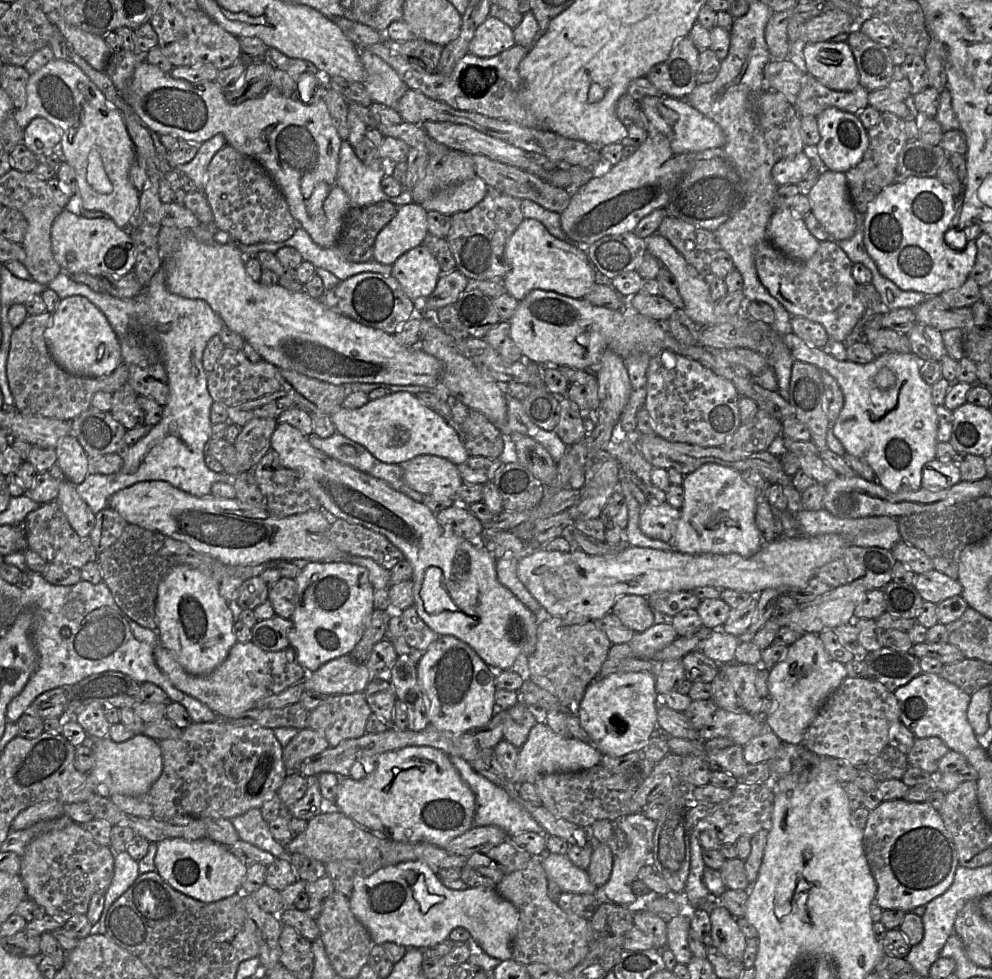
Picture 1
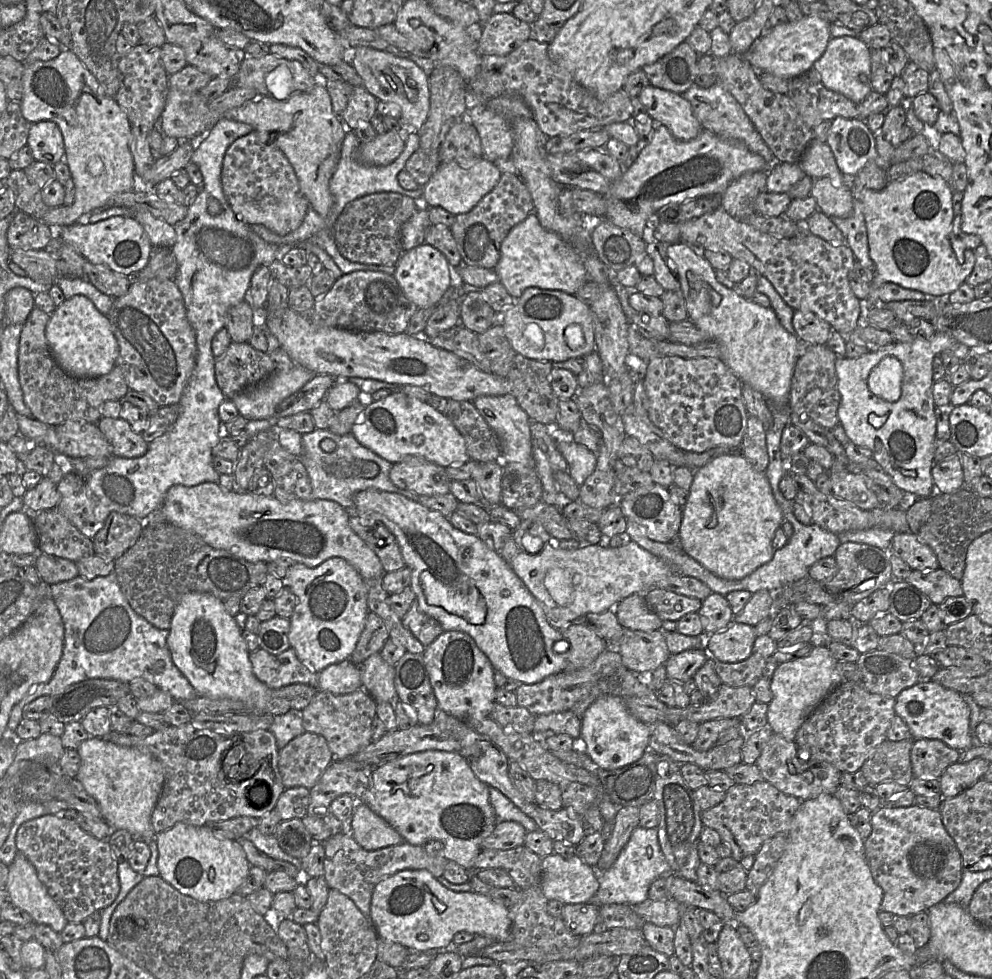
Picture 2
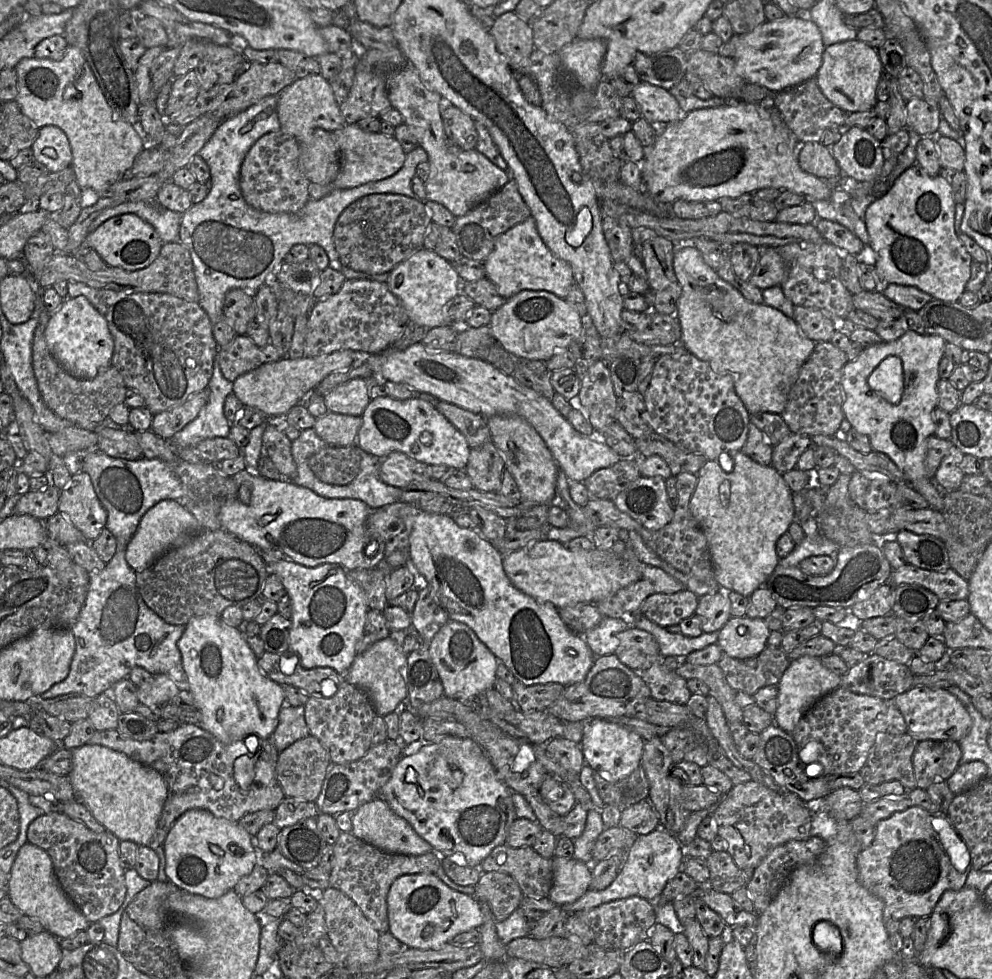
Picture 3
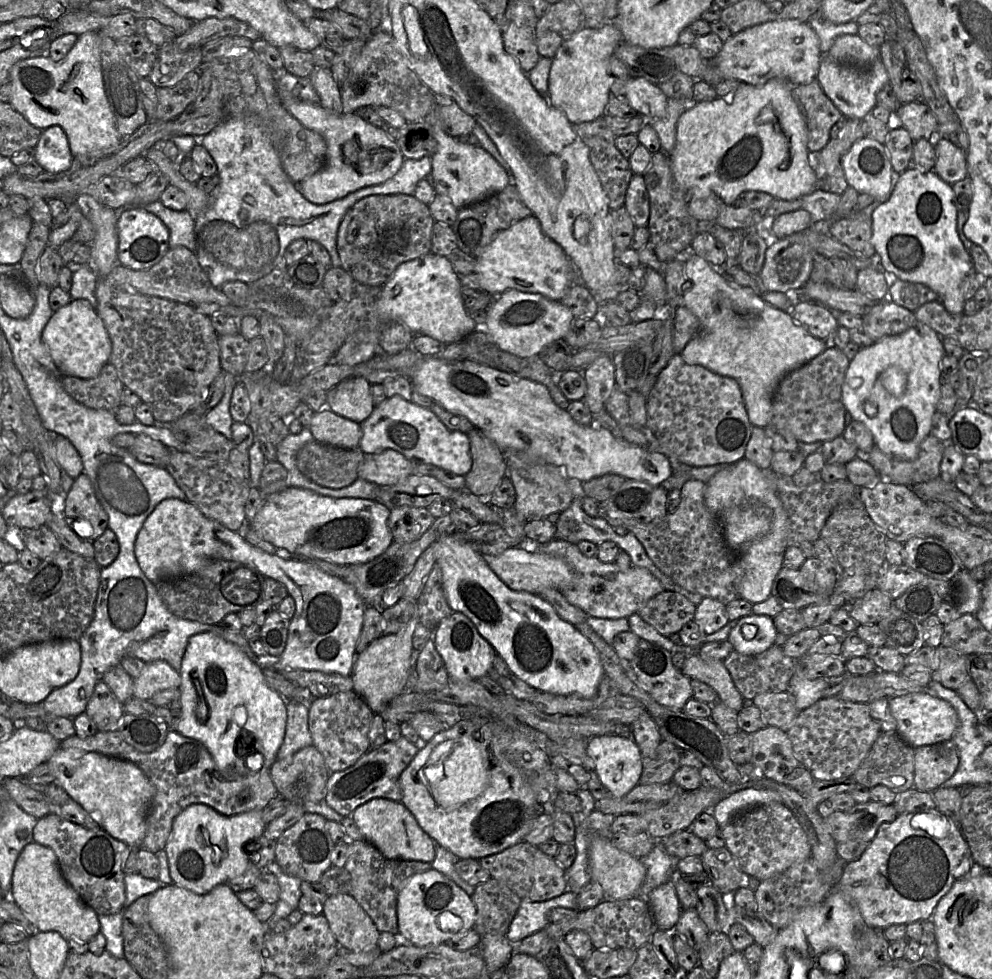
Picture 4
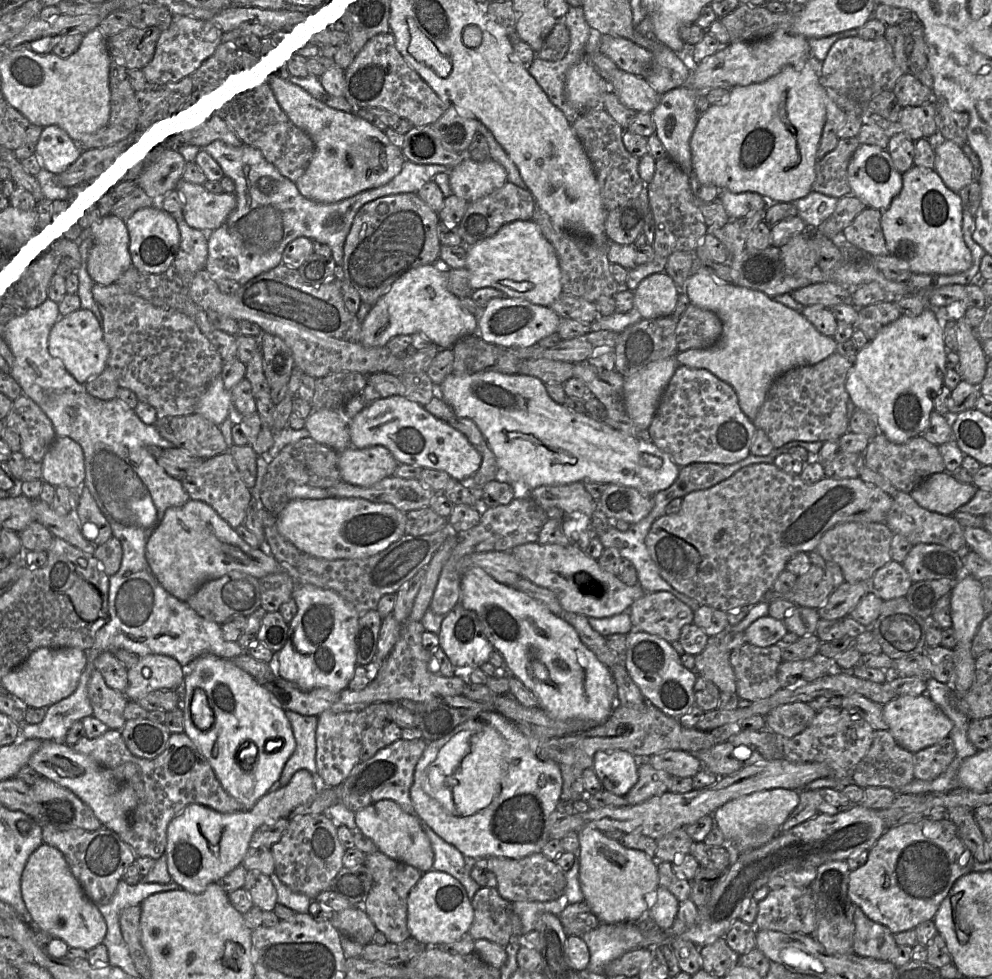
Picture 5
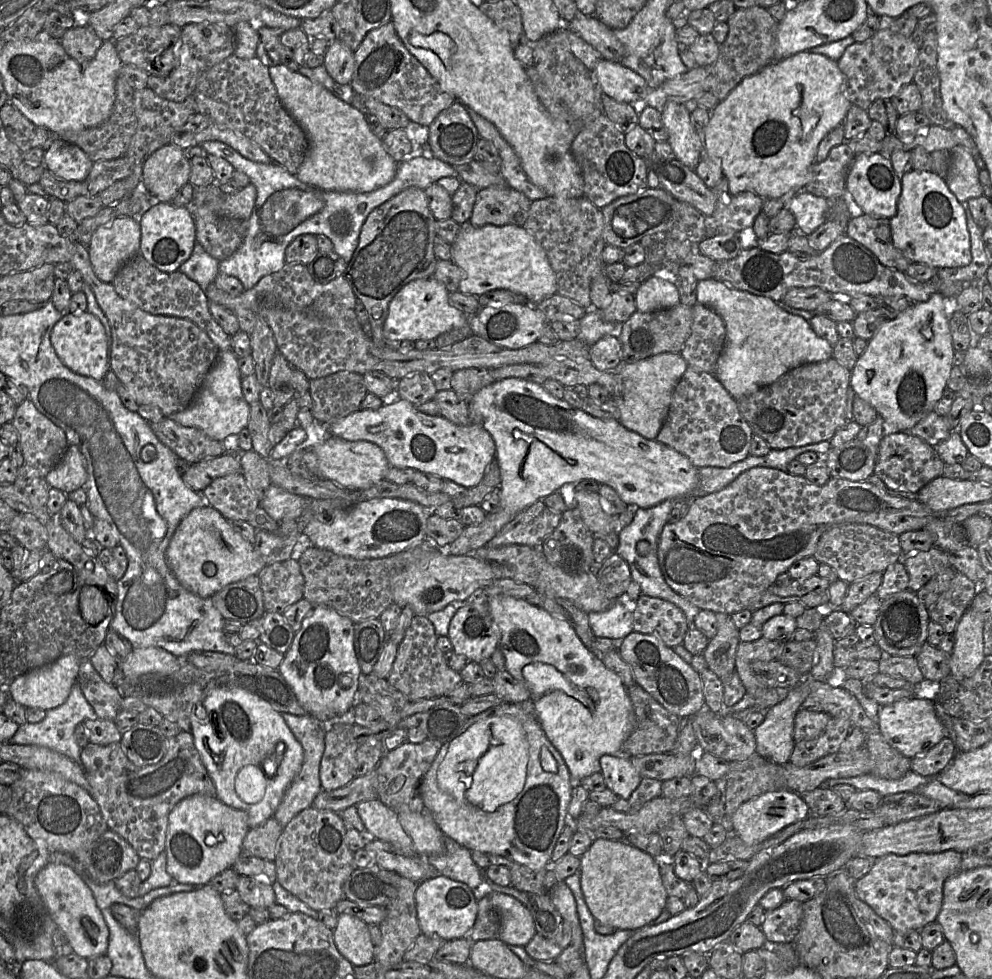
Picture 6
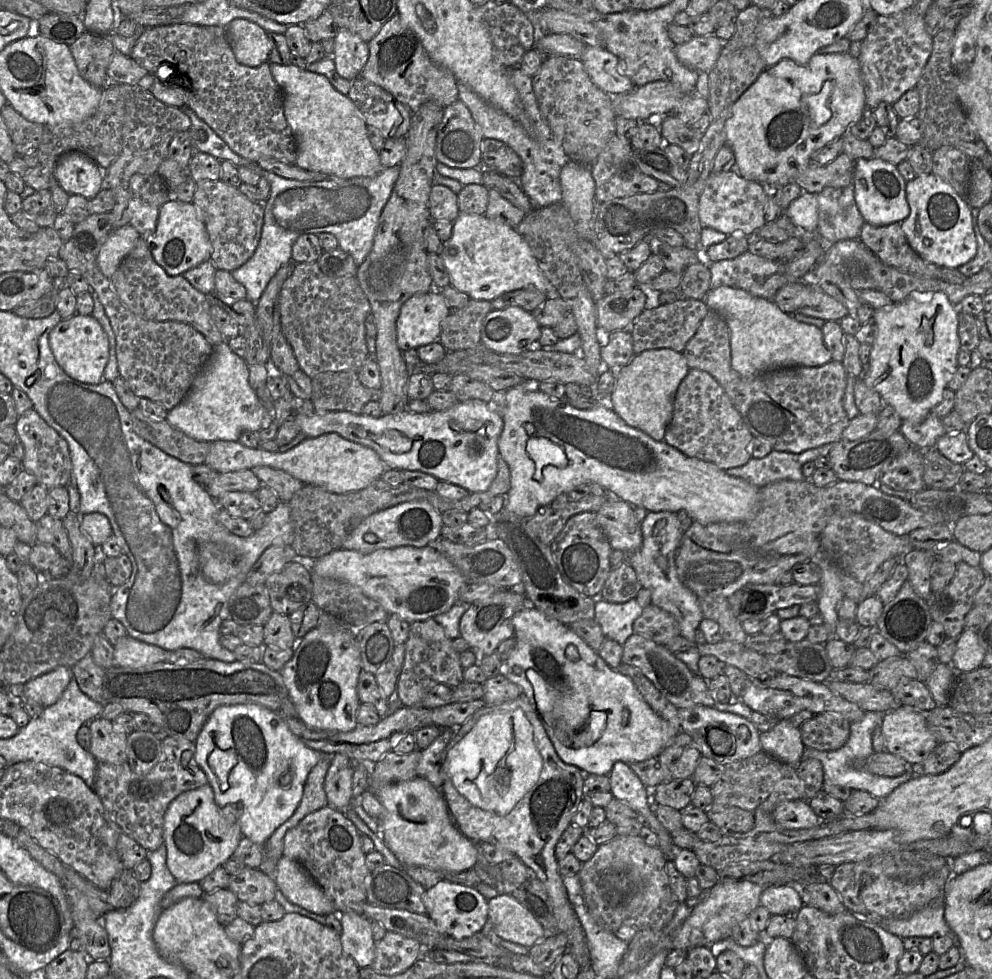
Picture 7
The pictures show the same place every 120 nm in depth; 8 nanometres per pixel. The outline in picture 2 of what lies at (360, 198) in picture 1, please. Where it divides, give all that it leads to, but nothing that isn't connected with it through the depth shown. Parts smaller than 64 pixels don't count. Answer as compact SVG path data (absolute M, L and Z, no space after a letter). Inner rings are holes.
M348 130L343 141L342 151L336 171L330 179L329 189L333 197L333 205L325 217L326 228L333 230L339 215L343 209L350 202L364 197L366 195L381 193L381 192L394 192L414 199L415 203L420 206L422 203L423 188L417 190L405 190L398 182L398 174L405 167L409 158L419 150L419 134L413 130L408 130L404 133L405 148L402 154L388 166L374 166L361 162L358 159L359 142L355 135L355 131Z

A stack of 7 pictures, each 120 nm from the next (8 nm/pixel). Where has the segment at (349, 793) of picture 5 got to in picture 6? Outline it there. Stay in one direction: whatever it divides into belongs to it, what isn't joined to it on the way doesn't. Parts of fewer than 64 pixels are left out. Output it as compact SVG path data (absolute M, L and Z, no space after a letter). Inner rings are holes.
M430 739L421 743L407 741L399 747L387 751L375 768L379 780L377 799L392 809L406 804L415 812L427 810L420 797L420 785L442 744Z

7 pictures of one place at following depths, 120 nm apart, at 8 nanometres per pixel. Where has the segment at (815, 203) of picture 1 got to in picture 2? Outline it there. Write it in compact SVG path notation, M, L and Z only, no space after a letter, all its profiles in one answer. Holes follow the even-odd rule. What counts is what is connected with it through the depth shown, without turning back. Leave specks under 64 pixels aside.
M829 178L814 180L810 196L828 217L847 218L853 212L852 189L847 185L836 187Z

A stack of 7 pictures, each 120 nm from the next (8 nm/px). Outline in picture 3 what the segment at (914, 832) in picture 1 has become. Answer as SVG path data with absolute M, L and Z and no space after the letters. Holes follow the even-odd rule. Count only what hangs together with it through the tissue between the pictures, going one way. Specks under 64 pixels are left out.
M911 806L904 811L895 812L876 824L876 836L872 844L858 854L856 866L862 886L884 902L884 922L889 919L900 921L909 916L930 916L945 891L958 891L965 887L970 866L959 871L948 853L950 842L957 842L957 839L965 844L946 813L931 812L920 806Z

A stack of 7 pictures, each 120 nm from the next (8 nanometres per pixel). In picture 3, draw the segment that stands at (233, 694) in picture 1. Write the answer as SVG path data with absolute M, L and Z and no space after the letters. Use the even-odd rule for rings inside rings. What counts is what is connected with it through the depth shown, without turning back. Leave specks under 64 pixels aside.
M291 650L284 653L264 652L257 659L260 670L272 681L290 684L301 689L309 697L333 696L345 679L329 667L306 669L300 664L299 656Z

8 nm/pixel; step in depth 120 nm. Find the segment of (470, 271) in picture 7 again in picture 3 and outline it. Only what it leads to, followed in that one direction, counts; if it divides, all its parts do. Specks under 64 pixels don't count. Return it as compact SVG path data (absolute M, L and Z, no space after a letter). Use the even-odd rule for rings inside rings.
M531 216L498 236L483 265L486 278L506 300L523 290L548 291L565 299L575 283L572 267L547 247L538 233L535 219Z

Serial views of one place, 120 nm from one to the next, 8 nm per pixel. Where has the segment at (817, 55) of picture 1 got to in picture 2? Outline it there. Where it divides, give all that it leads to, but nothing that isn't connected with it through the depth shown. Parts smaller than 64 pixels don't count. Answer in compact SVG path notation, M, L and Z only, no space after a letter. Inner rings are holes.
M859 36L831 38L823 55L813 64L812 70L827 89L860 104L872 92L870 50Z

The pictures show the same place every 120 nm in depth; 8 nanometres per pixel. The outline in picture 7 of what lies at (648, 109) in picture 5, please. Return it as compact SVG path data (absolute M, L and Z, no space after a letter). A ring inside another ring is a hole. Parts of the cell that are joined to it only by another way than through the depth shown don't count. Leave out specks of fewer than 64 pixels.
M586 46L580 60L592 82L610 96L623 95L635 88L620 70L618 58L602 46Z

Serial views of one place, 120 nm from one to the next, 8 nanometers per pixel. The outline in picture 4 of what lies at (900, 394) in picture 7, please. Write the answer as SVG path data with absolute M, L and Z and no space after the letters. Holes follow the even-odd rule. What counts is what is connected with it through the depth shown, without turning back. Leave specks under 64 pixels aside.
M918 324L900 334L885 336L868 347L860 348L850 361L843 384L843 403L853 419L863 422L870 429L874 444L884 453L909 461L918 457L920 443L930 434L932 417L937 410L942 384L941 360L944 355L941 336L930 327ZM890 365L901 367L907 375L906 388L901 396L889 393L879 380L880 374Z

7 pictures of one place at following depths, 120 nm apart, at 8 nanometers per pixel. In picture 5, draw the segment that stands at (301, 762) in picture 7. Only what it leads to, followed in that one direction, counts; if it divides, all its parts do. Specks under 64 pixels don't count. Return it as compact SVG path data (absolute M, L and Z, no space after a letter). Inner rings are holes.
M203 655L185 666L183 684L184 696L180 709L183 711L184 716L184 733L208 760L224 790L237 799L244 810L252 809L256 802L267 794L273 784L279 780L286 762L295 751L296 741L291 725L285 716L285 710L272 701L268 691L249 673L240 669L231 659L221 658L216 655ZM197 689L204 691L208 706L212 711L212 724L208 729L201 729L195 722L196 716L192 711L192 699ZM269 740L277 742L278 748L272 752L267 752L265 749L265 745ZM248 746L253 749L253 752L245 755L245 757L255 755L251 773L244 770L244 767L248 764L246 759L240 757Z

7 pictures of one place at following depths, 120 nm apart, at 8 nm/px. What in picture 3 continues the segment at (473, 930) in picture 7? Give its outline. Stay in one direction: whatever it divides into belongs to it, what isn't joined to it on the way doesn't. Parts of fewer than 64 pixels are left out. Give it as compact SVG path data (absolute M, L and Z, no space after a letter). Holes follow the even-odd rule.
M409 874L396 879L387 895L389 933L409 948L439 949L463 932L484 923L480 903L444 884L435 874Z

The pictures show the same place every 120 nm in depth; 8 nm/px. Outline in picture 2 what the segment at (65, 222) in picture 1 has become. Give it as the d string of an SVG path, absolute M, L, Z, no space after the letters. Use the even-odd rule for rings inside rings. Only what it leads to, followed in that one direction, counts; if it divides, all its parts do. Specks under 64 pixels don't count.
M113 216L96 223L78 222L55 230L56 235L74 246L89 262L97 265L105 265L114 272L128 276L134 276L148 264L153 250L152 243L143 226L132 217Z

